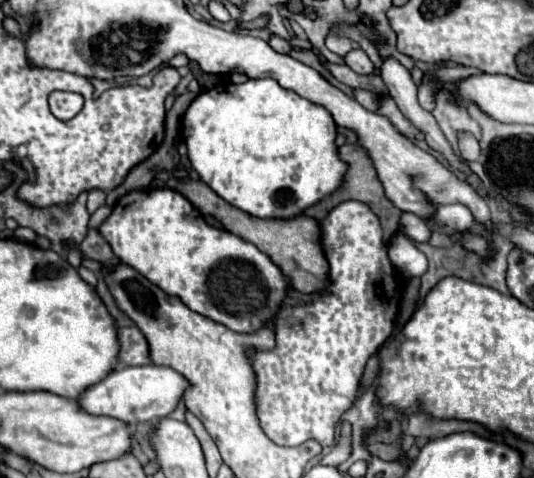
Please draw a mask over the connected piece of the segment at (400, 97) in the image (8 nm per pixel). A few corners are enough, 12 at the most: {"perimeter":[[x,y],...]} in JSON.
{"perimeter":[[384,59],[384,79],[398,109],[440,153],[452,171],[470,167],[416,99],[416,83],[396,61]]}

